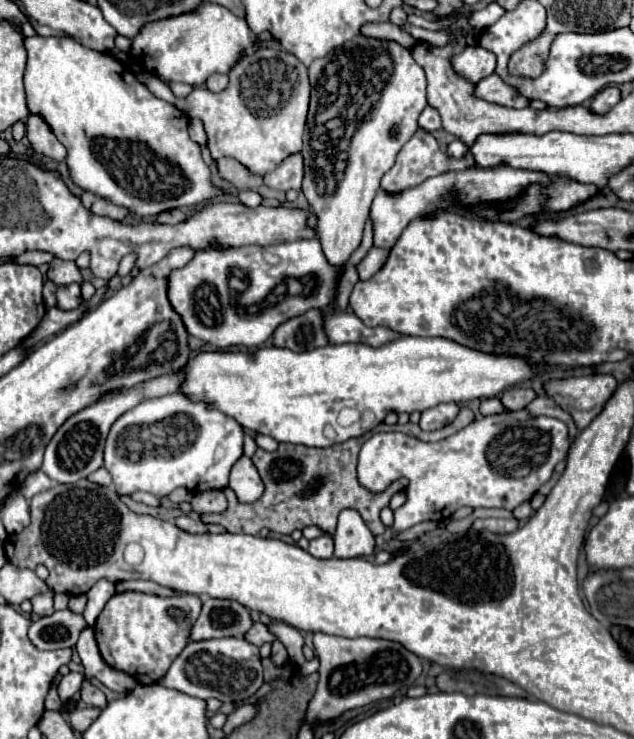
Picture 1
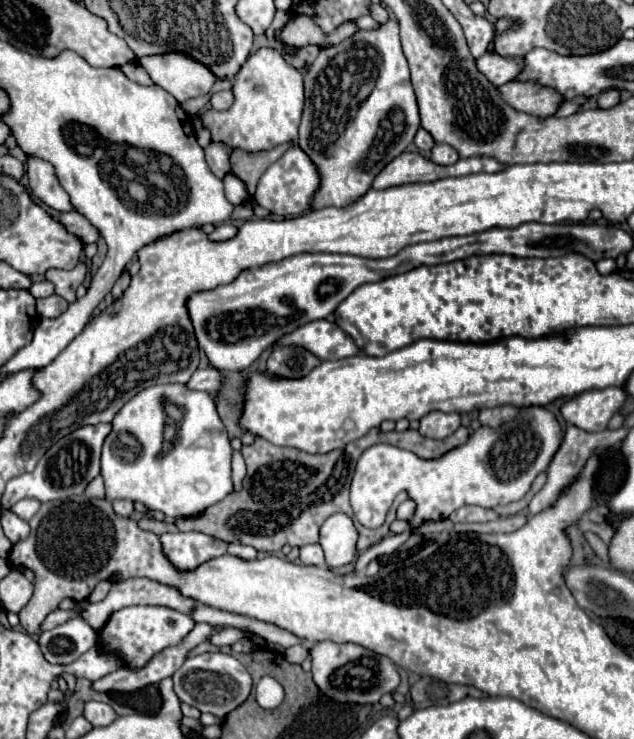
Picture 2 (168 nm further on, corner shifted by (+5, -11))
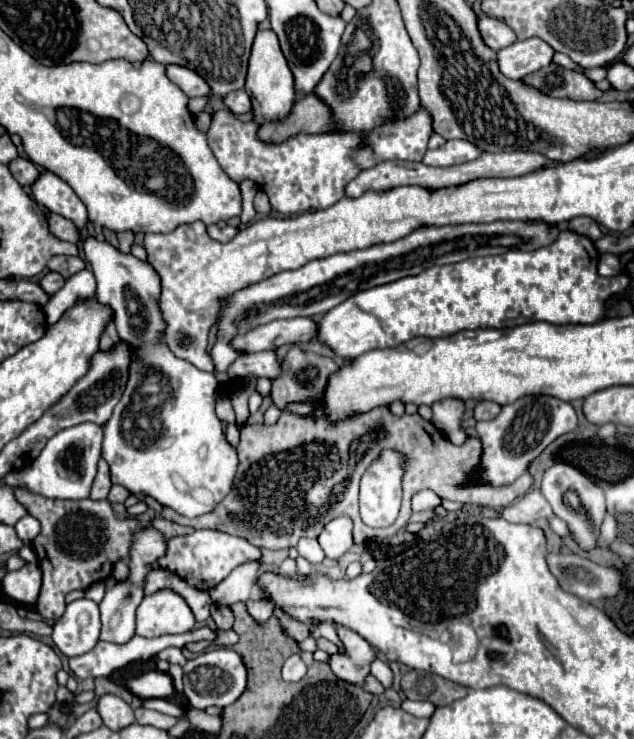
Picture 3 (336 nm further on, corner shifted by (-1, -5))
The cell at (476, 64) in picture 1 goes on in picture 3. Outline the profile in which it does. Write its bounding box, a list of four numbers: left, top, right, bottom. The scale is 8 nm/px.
[497,38,555,80]

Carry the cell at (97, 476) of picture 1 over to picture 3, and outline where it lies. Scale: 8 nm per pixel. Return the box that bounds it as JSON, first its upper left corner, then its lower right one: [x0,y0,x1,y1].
[91,460,111,500]

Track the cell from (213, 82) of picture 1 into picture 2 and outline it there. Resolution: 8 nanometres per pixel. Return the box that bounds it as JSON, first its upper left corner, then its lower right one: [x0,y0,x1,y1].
[211,90,233,110]

